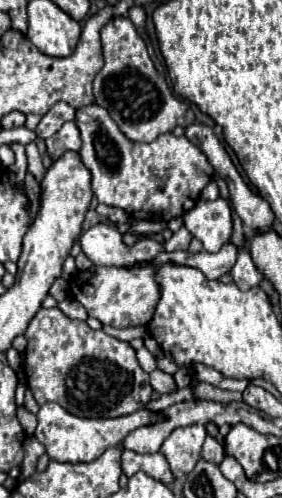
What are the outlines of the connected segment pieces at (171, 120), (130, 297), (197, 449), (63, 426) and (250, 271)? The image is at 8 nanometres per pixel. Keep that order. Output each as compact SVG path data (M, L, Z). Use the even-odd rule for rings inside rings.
M127 16L111 18L101 30L105 66L93 80L95 104L107 108L121 132L133 142L153 142L157 136L171 132L175 126L193 124L195 116L185 100L171 94L165 78L155 70L145 42Z
M91 268L77 272L71 282L71 296L77 298L89 316L97 318L101 324L113 328L127 328L147 324L153 316L153 308L159 300L159 286L155 282L155 268Z
M193 424L185 428L175 428L161 446L161 454L171 464L171 472L175 478L187 476L197 460L201 458L201 446L207 436L203 424Z
M47 402L37 412L39 424L35 430L35 438L45 446L51 460L73 462L73 464L91 462L97 456L101 456L109 446L119 446L131 430L145 426L145 424L153 424L157 420L161 420L161 416L155 412L147 412L147 410L137 410L129 416L119 416L119 418L77 418L69 414L67 410L63 410L59 404Z
M249 250L239 252L237 264L233 266L231 276L233 276L233 282L237 284L237 288L241 288L241 290L249 290L253 286L259 286L259 282L263 280L263 272L253 262Z

